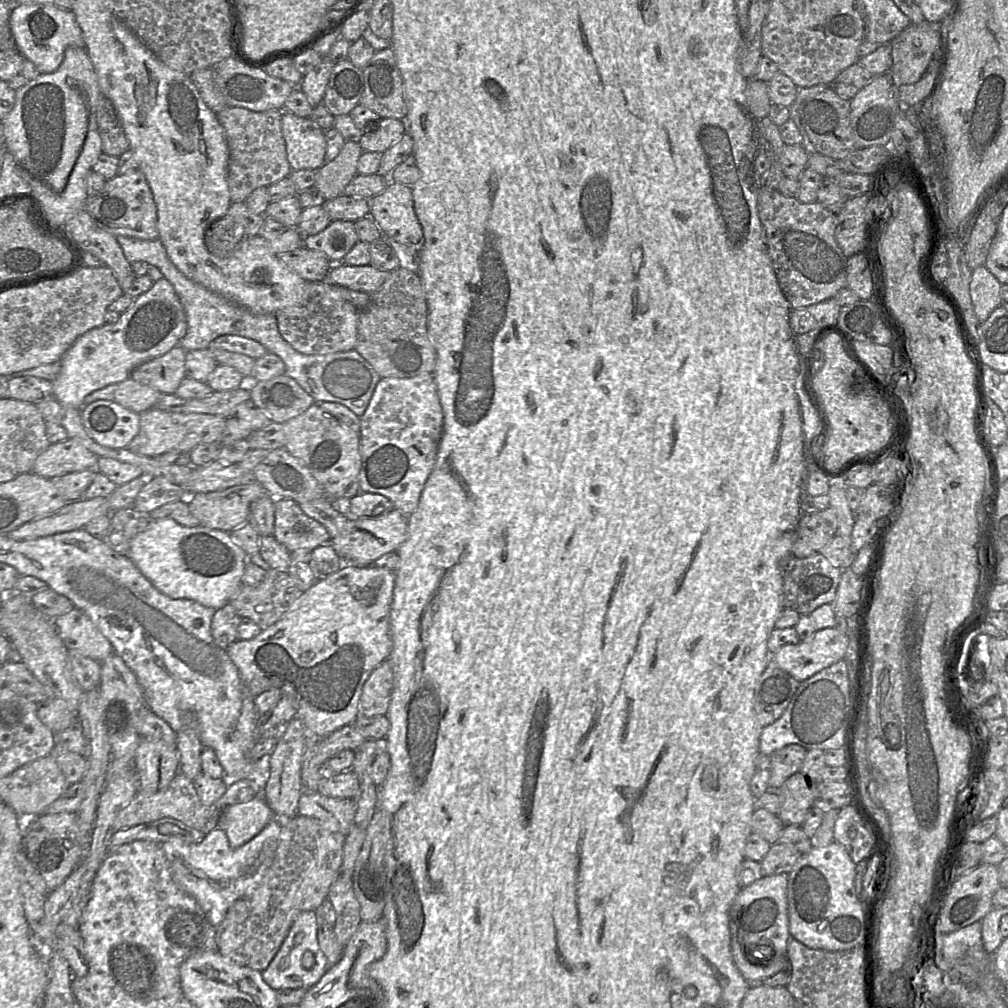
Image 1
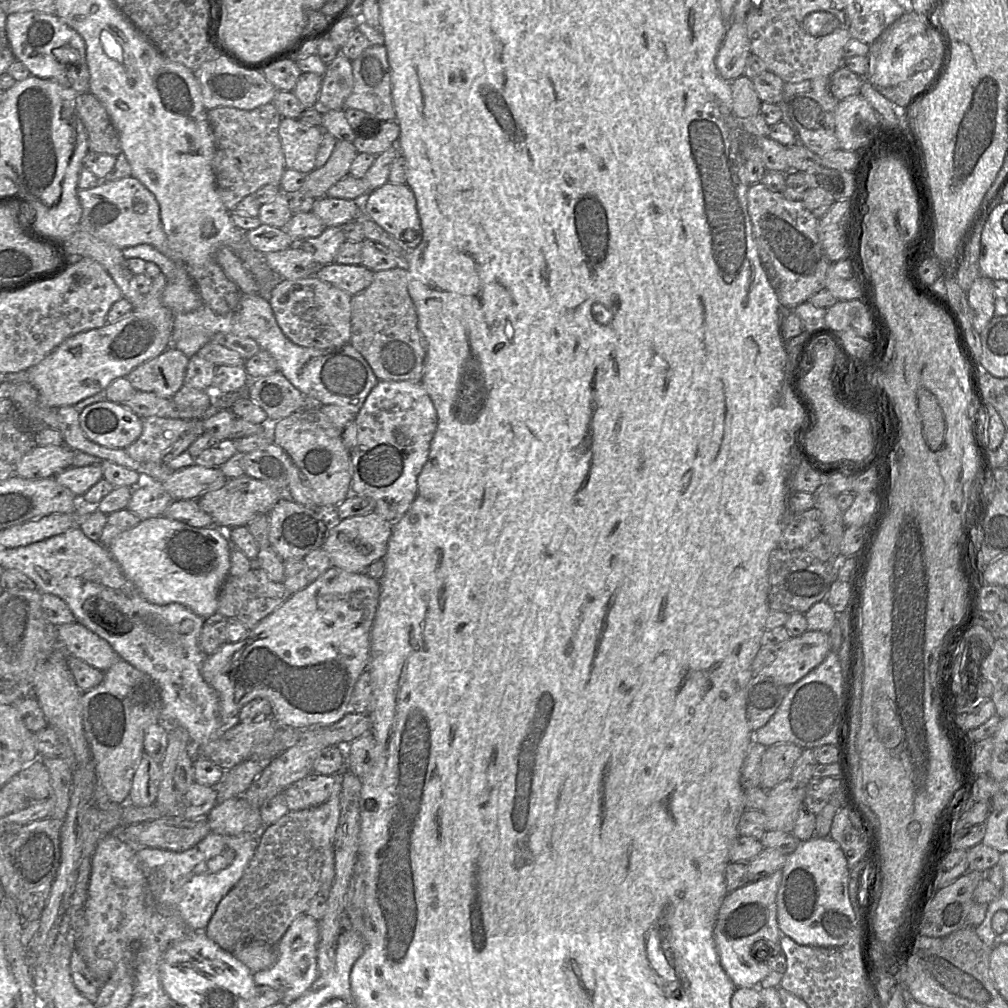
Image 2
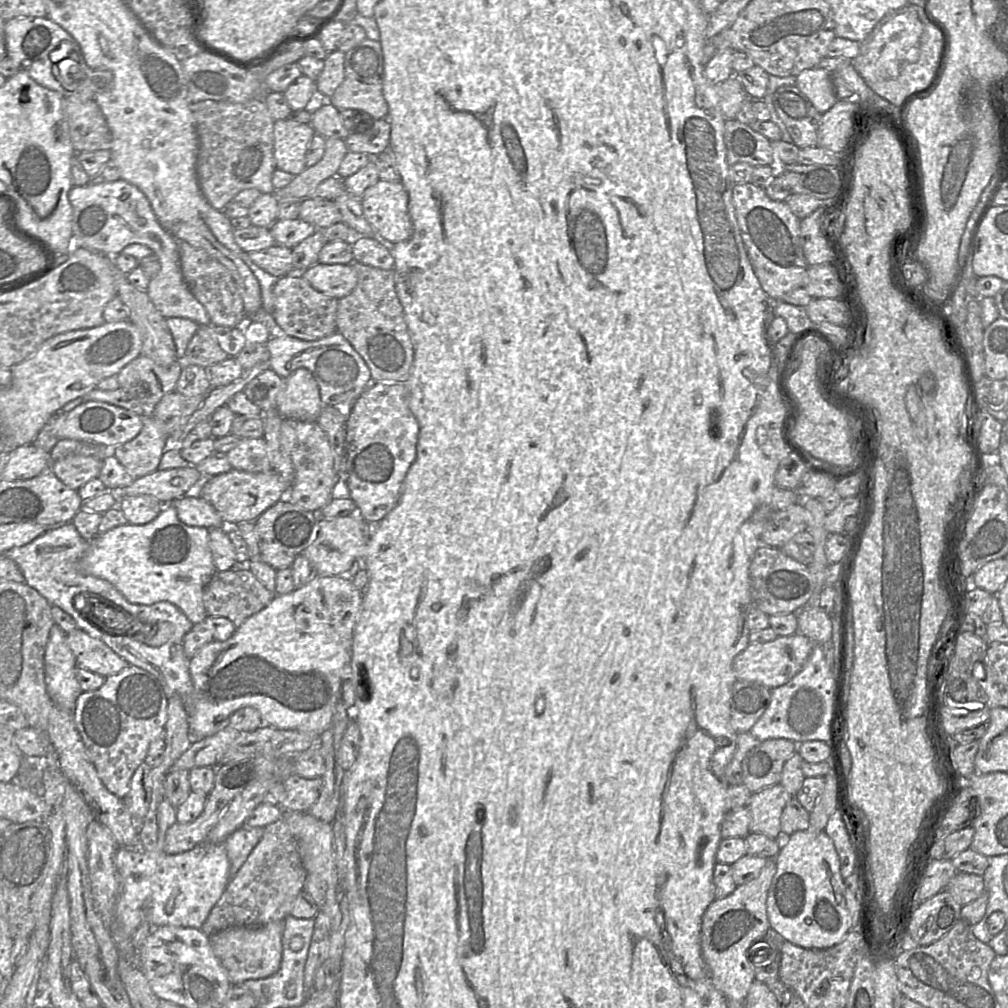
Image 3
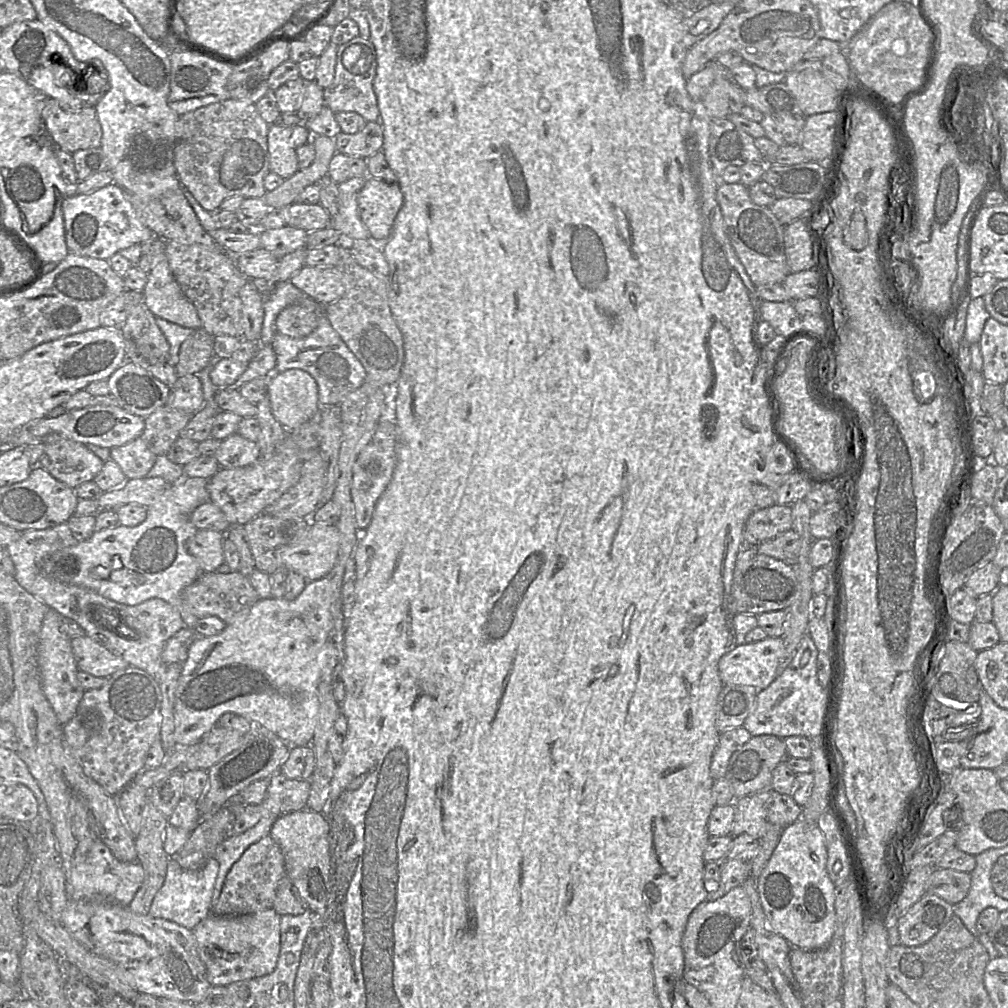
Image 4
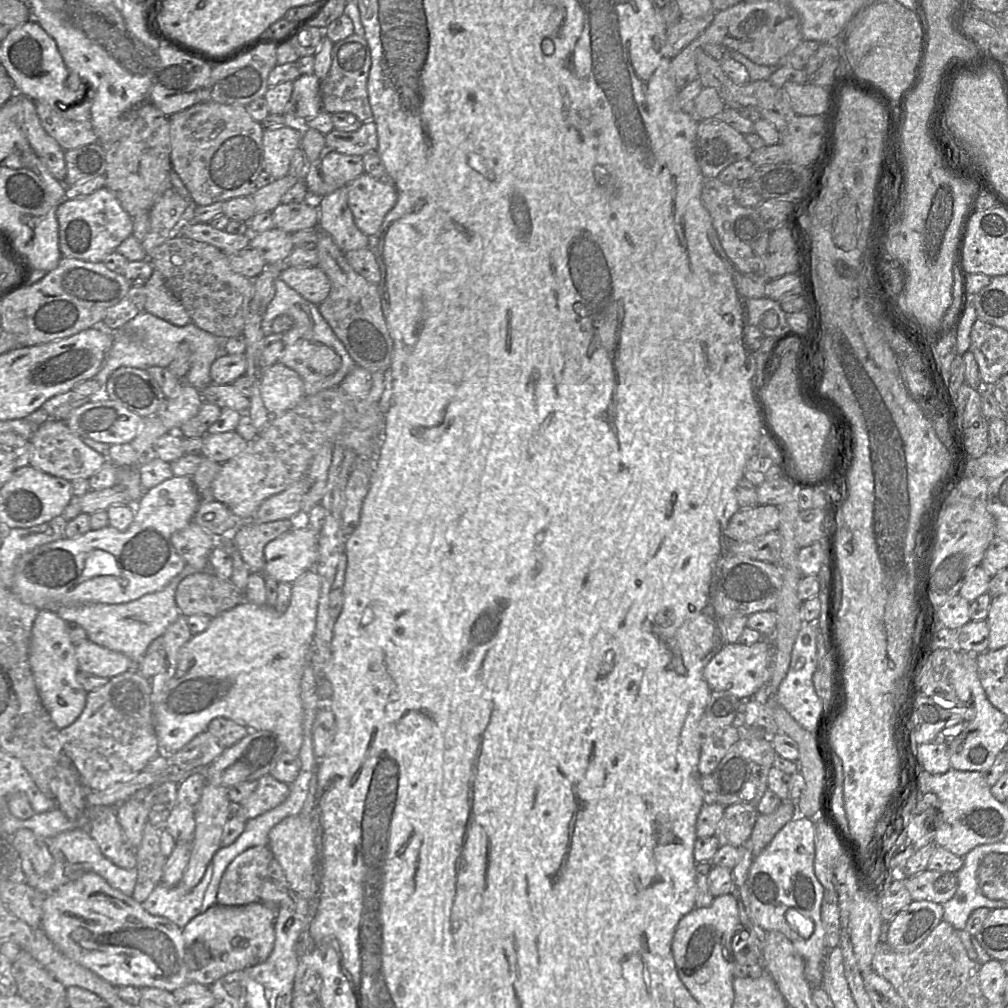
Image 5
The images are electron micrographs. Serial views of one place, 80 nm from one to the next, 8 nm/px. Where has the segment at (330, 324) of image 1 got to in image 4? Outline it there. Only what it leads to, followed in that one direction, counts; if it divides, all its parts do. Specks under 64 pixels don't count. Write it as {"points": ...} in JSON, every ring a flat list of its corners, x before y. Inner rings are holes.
{"points":[[308,297,284,308,276,318,276,331,291,338,308,336,317,327,323,307]]}

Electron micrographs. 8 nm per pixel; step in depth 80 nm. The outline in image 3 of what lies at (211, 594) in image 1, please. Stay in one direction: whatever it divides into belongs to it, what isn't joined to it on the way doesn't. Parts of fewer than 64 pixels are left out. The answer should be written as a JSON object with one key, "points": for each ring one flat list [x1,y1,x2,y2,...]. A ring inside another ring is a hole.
{"points":[[166,503,159,515,147,524,127,523,89,541,89,548,80,560,80,570,110,582,133,604,170,602,193,624,198,624,208,616,203,592,216,573,208,544,209,532,210,529,181,522,174,503]]}

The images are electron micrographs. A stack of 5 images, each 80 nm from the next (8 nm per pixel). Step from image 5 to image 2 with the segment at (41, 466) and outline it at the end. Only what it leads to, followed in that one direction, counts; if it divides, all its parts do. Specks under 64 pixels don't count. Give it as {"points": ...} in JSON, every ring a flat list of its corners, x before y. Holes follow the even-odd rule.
{"points":[[100,464,66,468,55,476,56,481,69,489,80,499,94,484,103,477]]}

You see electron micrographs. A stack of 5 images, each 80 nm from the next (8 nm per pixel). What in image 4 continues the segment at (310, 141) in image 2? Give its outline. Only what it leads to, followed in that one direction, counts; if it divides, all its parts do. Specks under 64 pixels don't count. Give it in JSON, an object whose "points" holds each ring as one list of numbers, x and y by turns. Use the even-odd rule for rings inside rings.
{"points":[[303,124,270,125,267,136,270,171,287,179,300,170,296,150,309,142,312,136]]}

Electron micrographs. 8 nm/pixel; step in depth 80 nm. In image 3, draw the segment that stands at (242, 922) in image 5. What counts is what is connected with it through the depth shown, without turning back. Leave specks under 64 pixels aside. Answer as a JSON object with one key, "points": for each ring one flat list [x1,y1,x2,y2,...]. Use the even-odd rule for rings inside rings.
{"points":[[284,920,257,927,231,927,209,936,215,956,226,969,233,986,250,979,266,978,276,973,282,958]]}

